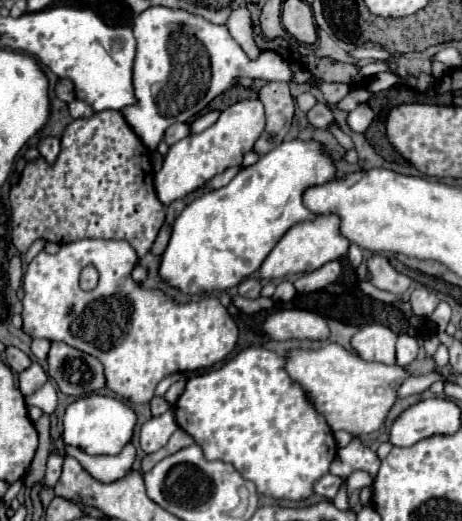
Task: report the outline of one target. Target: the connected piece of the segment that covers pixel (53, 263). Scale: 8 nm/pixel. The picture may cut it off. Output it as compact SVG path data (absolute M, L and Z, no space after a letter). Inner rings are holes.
M77 240L77 242L69 242L69 244L63 244L61 250L57 254L47 254L47 252L39 252L33 262L27 266L27 272L23 276L23 290L25 290L25 298L23 298L23 312L21 312L21 318L23 318L23 332L29 334L31 338L47 338L47 340L57 340L57 342L65 342L81 352L87 352L91 356L95 356L103 368L105 368L105 378L107 378L107 388L111 388L115 394L131 400L131 402L149 402L155 394L155 386L169 374L173 372L197 372L197 370L203 370L203 368L211 368L213 364L225 360L229 356L229 352L235 348L235 342L237 342L237 334L239 334L239 328L235 324L235 320L231 318L231 314L227 312L227 308L219 302L219 298L215 296L205 296L201 300L195 300L195 302L187 302L187 304L175 304L171 302L163 292L155 292L155 290L143 290L137 282L131 280L131 270L135 268L137 264L137 254L135 250L125 242L125 240ZM93 264L99 272L99 284L97 288L93 288L91 292L85 292L81 290L79 286L79 272Z

